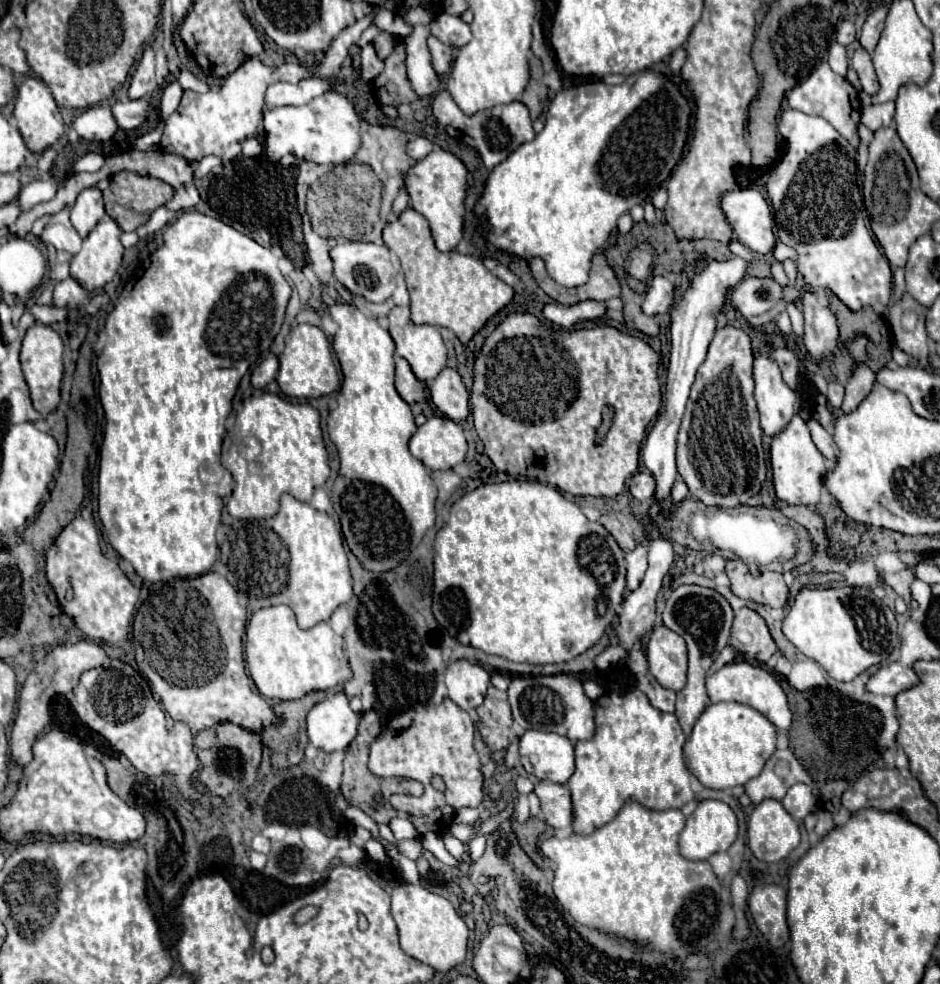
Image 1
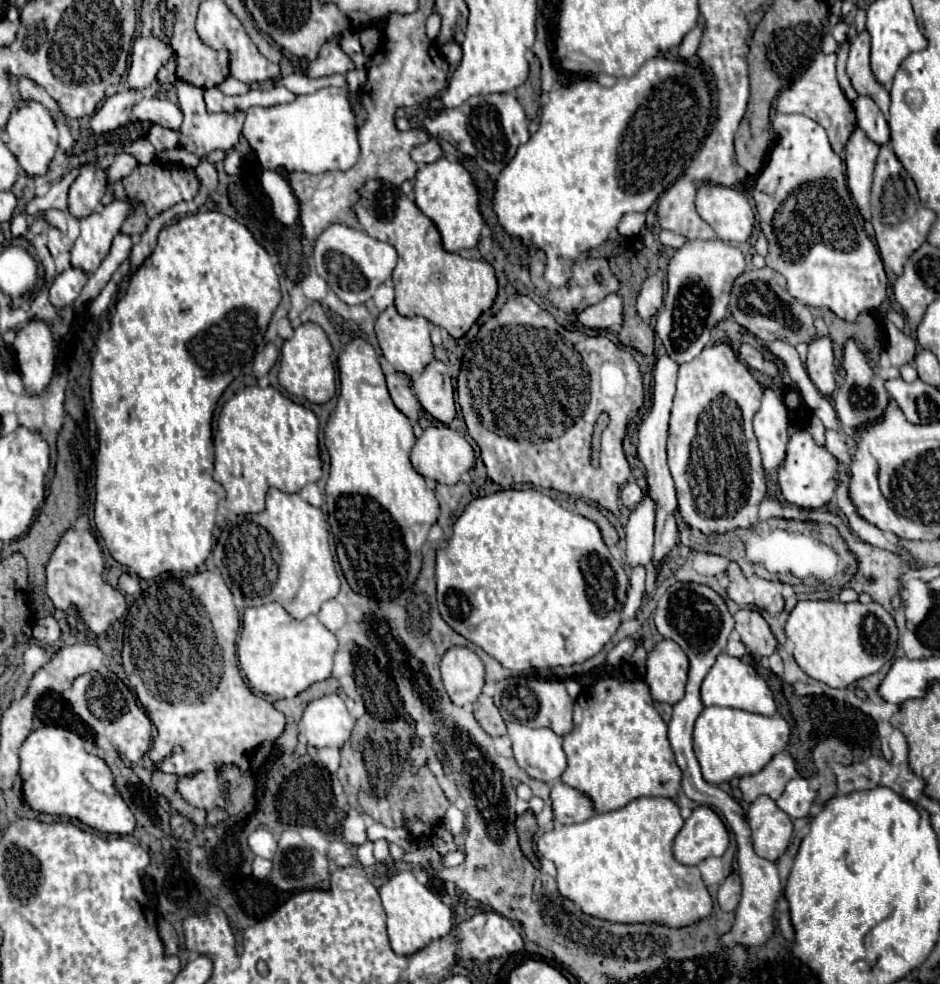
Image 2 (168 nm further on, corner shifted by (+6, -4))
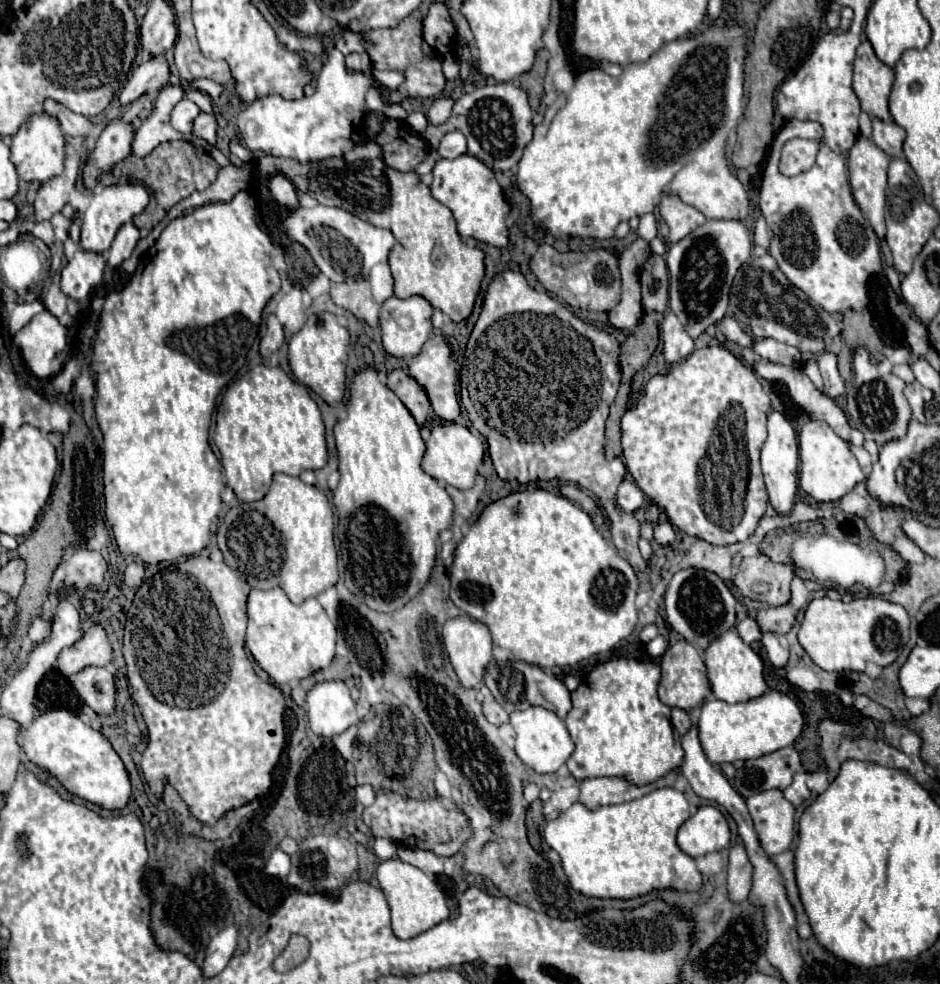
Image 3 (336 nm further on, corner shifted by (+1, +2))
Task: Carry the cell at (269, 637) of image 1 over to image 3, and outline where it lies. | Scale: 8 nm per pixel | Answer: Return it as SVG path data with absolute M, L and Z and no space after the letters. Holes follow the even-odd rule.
M282 588L272 590L252 590L247 599L248 620L246 629L246 646L252 652L258 666L276 682L276 684L290 684L308 678L310 674L324 670L334 660L334 646L336 646L336 626L326 616L324 608L318 604L316 598L302 602L300 606L292 604Z

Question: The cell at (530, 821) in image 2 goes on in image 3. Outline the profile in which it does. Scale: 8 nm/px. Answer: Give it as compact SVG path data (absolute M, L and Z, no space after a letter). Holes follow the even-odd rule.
M536 800L534 804L530 804L528 812L526 812L526 828L528 828L528 838L534 850L540 852L540 824L542 824L542 802Z

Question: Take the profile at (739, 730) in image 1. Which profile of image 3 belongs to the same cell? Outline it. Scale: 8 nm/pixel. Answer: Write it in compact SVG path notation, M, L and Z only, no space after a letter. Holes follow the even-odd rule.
M776 690L760 698L738 702L738 704L708 700L706 704L702 704L700 718L698 718L700 744L706 758L712 764L750 760L776 752L778 748L786 748L794 744L794 740L800 736L802 726L804 726L804 718L796 702Z

